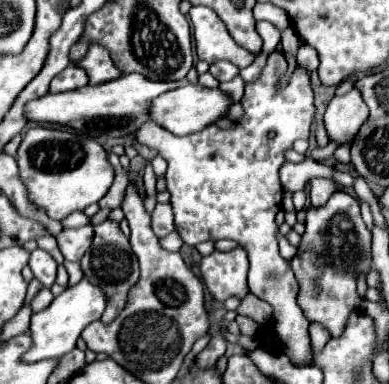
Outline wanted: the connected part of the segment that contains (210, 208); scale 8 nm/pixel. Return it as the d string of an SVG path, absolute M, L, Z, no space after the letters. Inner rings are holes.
M279 52L267 58L267 66L261 78L257 82L245 84L245 94L241 98L245 114L237 122L235 128L221 130L217 126L207 126L205 130L195 132L195 134L175 136L169 130L161 128L159 124L147 122L143 124L141 130L135 132L135 140L139 144L145 144L157 150L157 154L165 158L165 162L169 164L165 180L167 180L167 190L171 194L171 208L177 218L175 230L179 232L181 240L189 246L197 246L199 242L205 242L205 240L217 242L217 240L230 239L239 242L249 252L249 262L251 262L249 290L257 298L271 304L275 332L285 346L285 354L289 356L293 366L309 366L313 358L311 338L309 338L309 320L303 316L301 308L297 306L299 284L295 280L293 270L289 262L279 254L279 246L275 240L275 232L279 227L275 224L275 214L281 210L281 198L283 198L283 186L279 182L279 168L285 162L283 152L289 150L295 140L309 138L315 106L313 106L313 90L309 84L309 74L303 68L295 68L287 88L283 90L275 88L277 78L285 70L287 70L287 62Z

